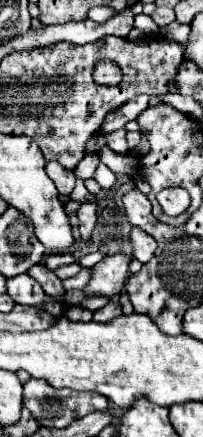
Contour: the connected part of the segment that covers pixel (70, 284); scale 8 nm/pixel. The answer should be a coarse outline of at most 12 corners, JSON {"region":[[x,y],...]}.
{"region":[[89,268],[62,280],[65,291],[82,289],[90,281]]}

